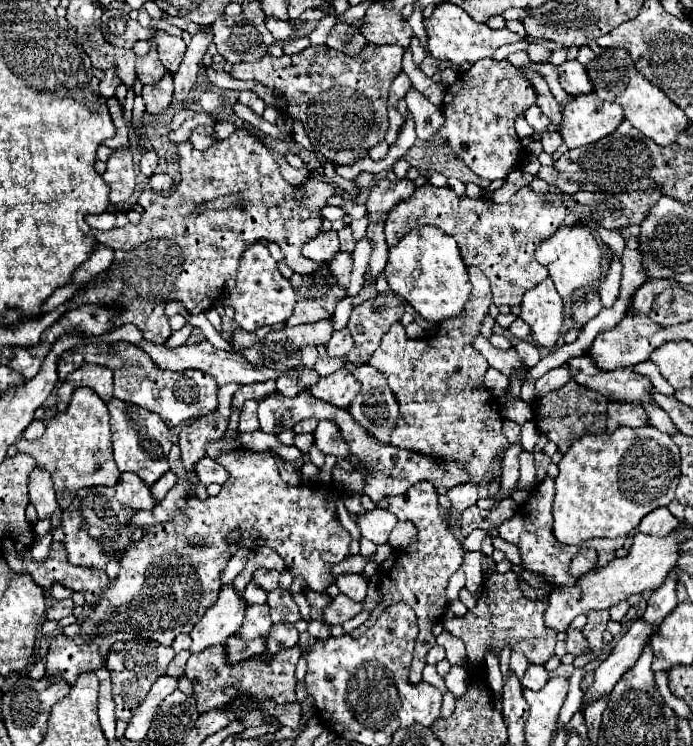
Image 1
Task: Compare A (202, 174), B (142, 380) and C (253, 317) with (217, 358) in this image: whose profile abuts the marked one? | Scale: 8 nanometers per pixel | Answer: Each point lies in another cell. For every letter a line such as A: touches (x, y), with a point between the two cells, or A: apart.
A: touches (153, 342)
B: touches (177, 371)
C: apart

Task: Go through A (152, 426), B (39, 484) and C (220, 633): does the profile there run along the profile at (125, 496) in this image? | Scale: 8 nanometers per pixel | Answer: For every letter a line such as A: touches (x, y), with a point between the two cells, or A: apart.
A: touches (138, 476)
B: apart
C: apart

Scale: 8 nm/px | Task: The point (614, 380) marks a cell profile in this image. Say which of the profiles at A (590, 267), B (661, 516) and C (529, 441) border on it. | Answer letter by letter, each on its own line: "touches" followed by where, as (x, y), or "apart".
A: apart
B: apart
C: apart

